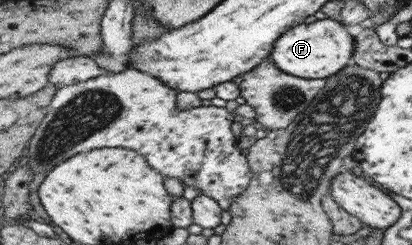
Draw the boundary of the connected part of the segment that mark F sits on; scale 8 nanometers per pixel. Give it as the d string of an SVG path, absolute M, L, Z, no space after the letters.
M328 17L312 23L299 23L276 38L272 57L276 67L284 74L299 79L326 79L351 64L354 39L348 35L342 23Z

